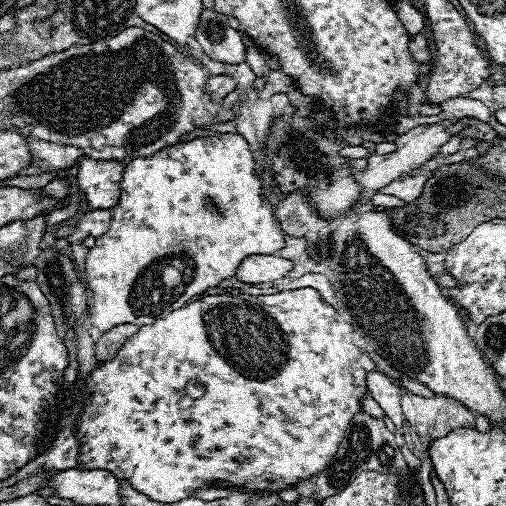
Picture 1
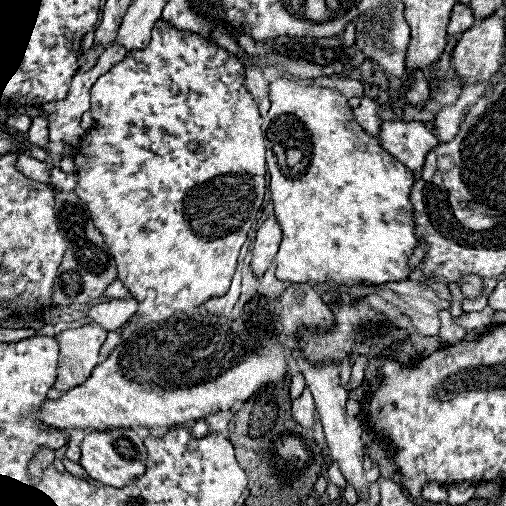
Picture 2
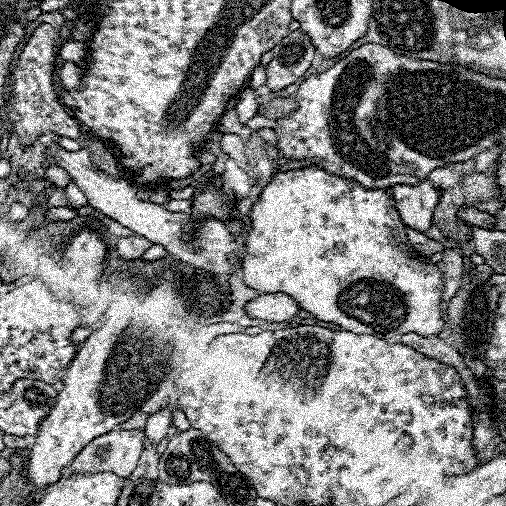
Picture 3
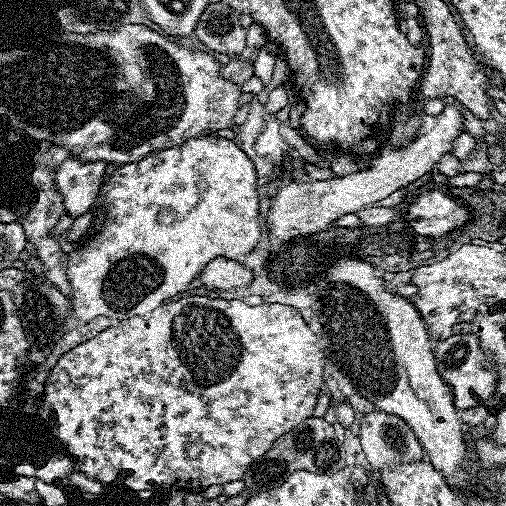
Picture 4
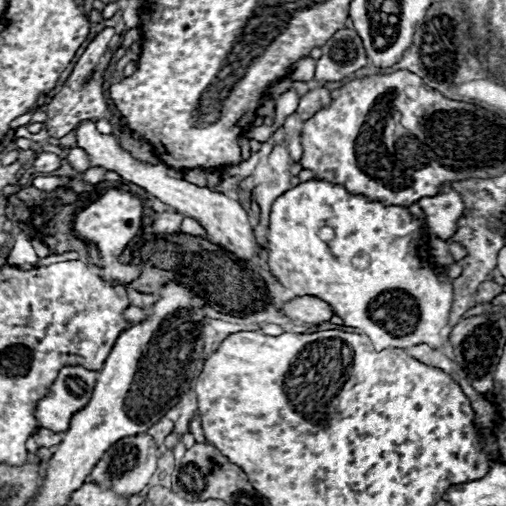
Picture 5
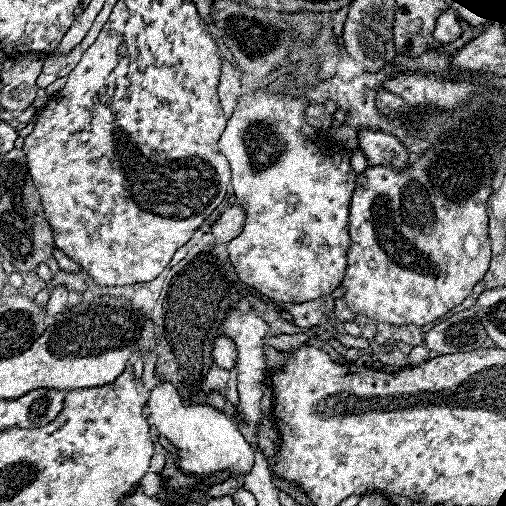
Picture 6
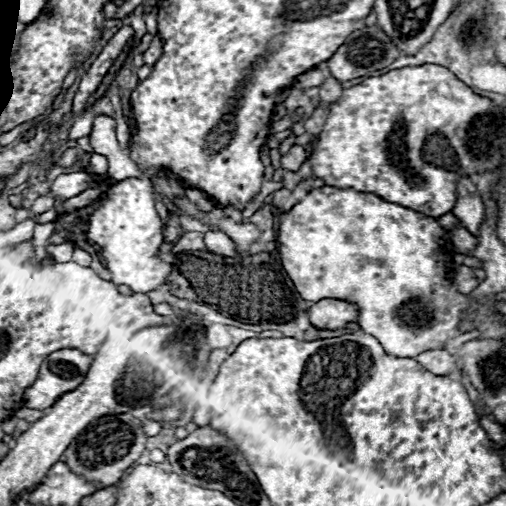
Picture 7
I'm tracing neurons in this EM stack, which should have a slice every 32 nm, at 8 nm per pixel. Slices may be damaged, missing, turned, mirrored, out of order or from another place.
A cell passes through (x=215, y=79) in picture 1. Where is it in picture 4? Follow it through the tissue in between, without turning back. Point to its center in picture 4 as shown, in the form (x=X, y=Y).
(x=242, y=74)

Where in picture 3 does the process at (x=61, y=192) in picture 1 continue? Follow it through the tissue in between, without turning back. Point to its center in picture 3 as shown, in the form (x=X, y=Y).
(x=483, y=220)

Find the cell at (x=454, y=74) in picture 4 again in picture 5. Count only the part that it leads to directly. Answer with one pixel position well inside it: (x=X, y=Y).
(x=79, y=99)

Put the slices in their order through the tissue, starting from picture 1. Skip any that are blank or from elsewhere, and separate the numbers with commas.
1, 2, 3, 4, 5, 6, 7

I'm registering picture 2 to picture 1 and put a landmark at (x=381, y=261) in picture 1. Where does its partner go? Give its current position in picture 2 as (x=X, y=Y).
(x=232, y=371)

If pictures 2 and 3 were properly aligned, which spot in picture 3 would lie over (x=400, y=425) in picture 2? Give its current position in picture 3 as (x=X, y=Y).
(x=135, y=142)

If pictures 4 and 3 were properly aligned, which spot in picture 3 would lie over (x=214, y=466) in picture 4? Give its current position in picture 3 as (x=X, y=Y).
(x=281, y=486)

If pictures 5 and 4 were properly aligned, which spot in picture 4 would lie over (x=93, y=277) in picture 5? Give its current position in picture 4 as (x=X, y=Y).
(x=452, y=258)

